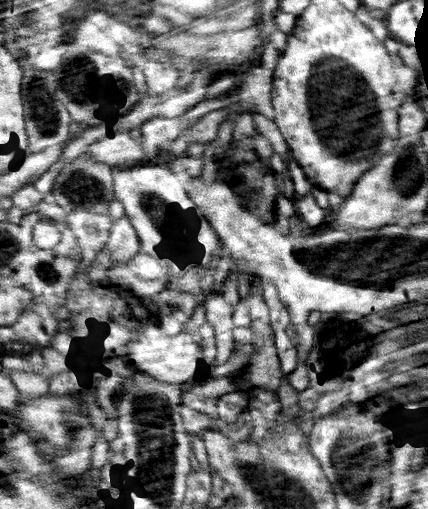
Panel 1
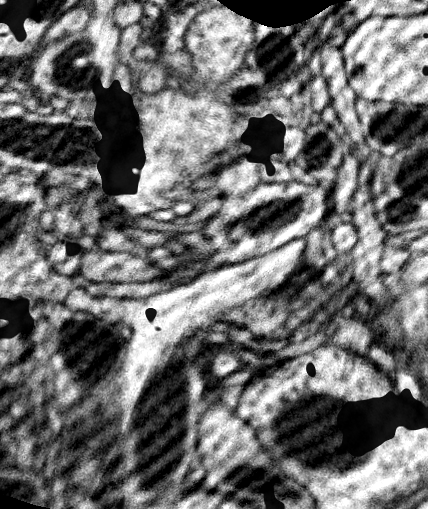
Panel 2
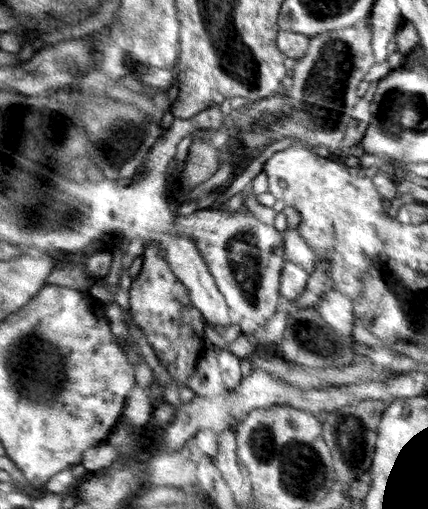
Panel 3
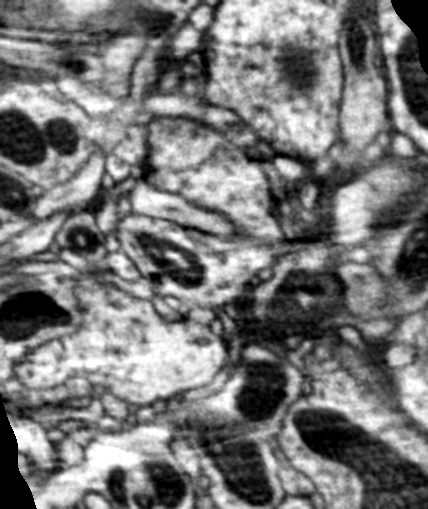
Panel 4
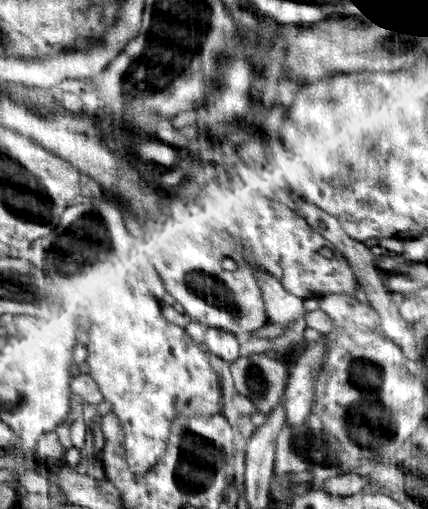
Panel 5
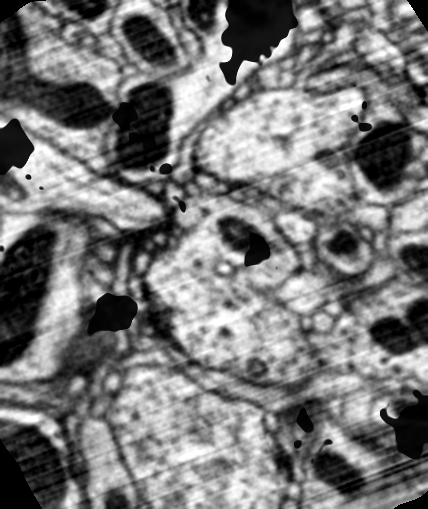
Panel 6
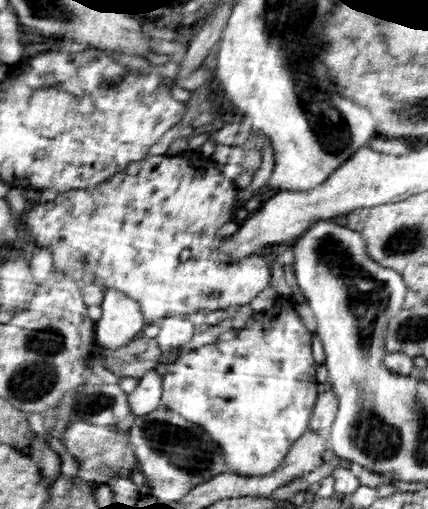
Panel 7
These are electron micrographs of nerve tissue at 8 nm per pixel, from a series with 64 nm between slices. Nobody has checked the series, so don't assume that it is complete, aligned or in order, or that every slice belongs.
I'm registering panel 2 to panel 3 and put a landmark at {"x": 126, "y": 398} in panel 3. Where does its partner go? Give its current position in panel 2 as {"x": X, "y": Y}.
{"x": 350, "y": 348}

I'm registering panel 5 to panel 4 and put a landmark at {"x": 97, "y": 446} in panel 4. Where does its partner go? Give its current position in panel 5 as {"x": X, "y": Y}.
{"x": 54, "y": 415}

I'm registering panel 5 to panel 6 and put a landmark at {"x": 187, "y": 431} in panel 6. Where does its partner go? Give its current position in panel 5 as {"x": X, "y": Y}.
{"x": 340, "y": 166}

